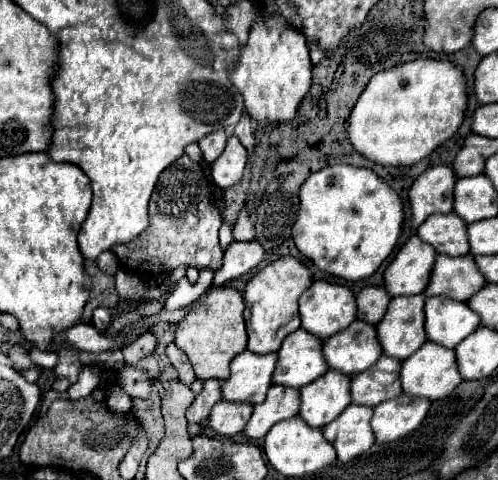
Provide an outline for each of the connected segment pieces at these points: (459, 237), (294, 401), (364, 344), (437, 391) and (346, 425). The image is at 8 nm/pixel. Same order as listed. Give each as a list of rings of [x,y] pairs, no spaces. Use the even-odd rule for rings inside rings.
[[[454,212],[448,214],[434,214],[418,228],[418,238],[430,246],[438,254],[446,256],[466,256],[470,246],[466,244],[466,224],[454,216]]]
[[[270,388],[268,396],[262,404],[254,406],[252,418],[248,420],[244,434],[248,440],[262,440],[266,432],[282,422],[290,420],[298,414],[298,392],[292,388]]]
[[[354,320],[346,330],[324,342],[322,354],[330,370],[338,370],[346,376],[368,370],[380,358],[378,340],[374,340],[374,326],[364,320]]]
[[[424,342],[410,358],[402,362],[400,382],[402,382],[402,392],[406,396],[420,396],[432,402],[450,396],[452,390],[462,382],[462,376],[458,376],[458,366],[454,364],[454,350],[438,348],[438,344]]]
[[[350,404],[336,420],[322,428],[324,438],[336,448],[340,462],[350,462],[374,444],[370,416],[372,408]]]

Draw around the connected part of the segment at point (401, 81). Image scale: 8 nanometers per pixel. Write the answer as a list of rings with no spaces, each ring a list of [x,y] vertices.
[[[420,58],[378,72],[348,116],[348,144],[382,166],[412,166],[452,138],[466,110],[466,80],[452,62]]]

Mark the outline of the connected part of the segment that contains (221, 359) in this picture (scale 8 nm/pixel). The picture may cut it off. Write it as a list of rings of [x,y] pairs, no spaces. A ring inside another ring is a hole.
[[[210,286],[206,294],[202,294],[196,302],[192,302],[190,312],[178,322],[174,334],[176,334],[176,346],[190,358],[192,368],[196,372],[196,378],[216,378],[226,380],[230,376],[230,360],[246,350],[246,328],[244,328],[244,304],[242,294],[234,288],[214,288]]]

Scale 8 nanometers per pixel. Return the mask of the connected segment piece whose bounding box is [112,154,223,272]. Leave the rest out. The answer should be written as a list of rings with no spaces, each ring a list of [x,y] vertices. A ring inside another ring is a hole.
[[[184,154],[170,164],[156,182],[150,198],[150,226],[138,236],[138,240],[116,246],[112,252],[130,270],[136,270],[144,262],[158,264],[160,272],[176,270],[176,262],[190,262],[190,266],[196,268],[218,270],[222,264],[219,245],[222,223],[223,218],[210,199],[210,186],[202,166]]]

